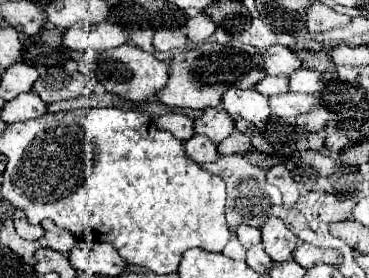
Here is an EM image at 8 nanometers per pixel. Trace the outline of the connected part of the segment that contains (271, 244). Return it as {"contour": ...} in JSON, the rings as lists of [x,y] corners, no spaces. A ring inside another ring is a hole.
{"contour":[[[269,218],[261,226],[261,234],[263,234],[265,252],[273,258],[273,262],[293,260],[293,250],[297,246],[299,238],[283,224],[283,220]]]}

